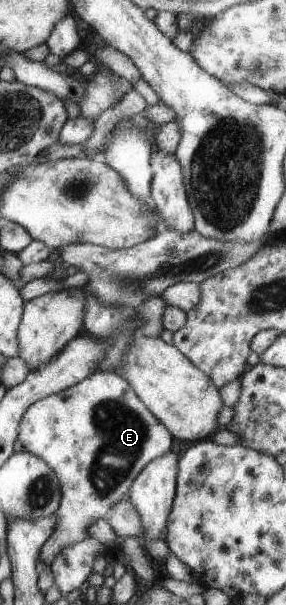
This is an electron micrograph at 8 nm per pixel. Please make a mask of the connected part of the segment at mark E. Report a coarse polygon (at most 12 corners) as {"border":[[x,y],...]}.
{"border":[[103,371],[31,403],[17,439],[59,481],[45,567],[170,432]]}

